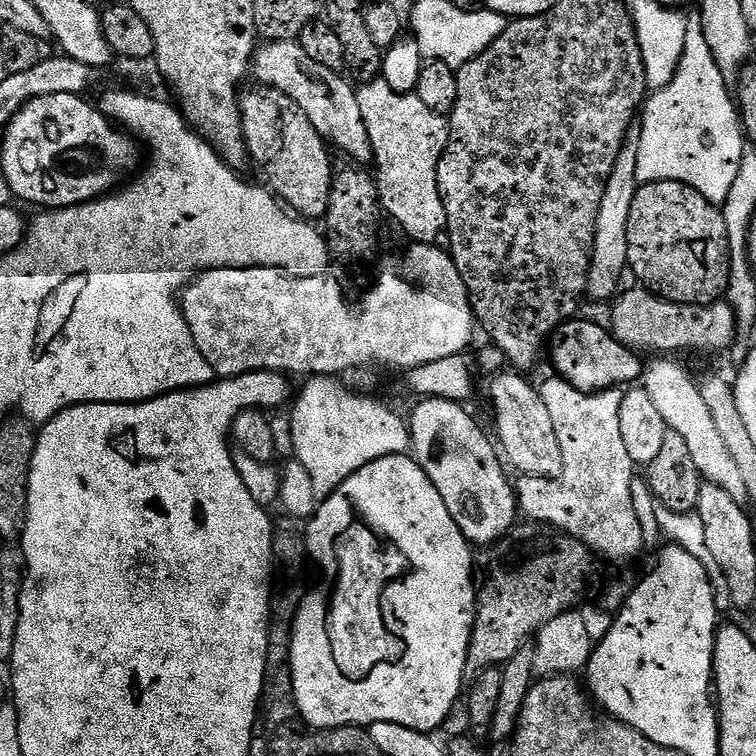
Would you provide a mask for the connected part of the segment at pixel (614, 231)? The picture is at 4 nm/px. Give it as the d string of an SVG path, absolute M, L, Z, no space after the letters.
M633 130L624 139L622 150L618 154L618 162L614 162L614 170L606 182L606 194L602 194L602 206L598 206L598 222L592 247L592 261L588 271L589 297L596 300L611 301L621 291L620 279L628 267L628 243L626 242L626 226L630 222L630 206L634 202L634 194L640 189L638 178L638 146L639 131Z

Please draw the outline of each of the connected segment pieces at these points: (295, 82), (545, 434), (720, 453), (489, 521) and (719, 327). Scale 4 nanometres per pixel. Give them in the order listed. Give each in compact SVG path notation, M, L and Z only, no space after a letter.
M274 40L264 42L256 49L252 57L251 71L257 76L261 85L276 88L286 98L294 98L298 106L310 118L314 130L333 149L336 148L347 159L361 165L373 163L370 134L366 134L366 122L362 118L362 106L358 106L357 89L351 88L339 72L326 70L326 66L318 66L306 50L296 40Z
M504 370L493 379L497 379L492 384L492 408L496 411L495 439L506 460L508 455L507 463L512 463L520 476L558 480L564 472L564 455L562 446L558 446L558 434L550 419L550 410L546 410L546 402L542 402L537 385L520 376L523 375L519 371Z
M656 358L652 365L648 364L643 369L642 387L650 394L654 406L662 413L662 418L668 423L671 431L682 434L686 438L686 447L690 449L690 455L694 457L694 466L698 466L701 477L707 483L714 486L722 486L730 498L734 498L739 504L749 503L746 482L738 471L738 466L732 461L723 439L720 436L714 417L706 407L702 399L700 385L694 379L688 377L688 372L680 364L675 364L672 358Z
M427 398L421 399L419 403L420 405L412 412L412 420L410 416L411 455L416 463L422 466L430 482L434 482L438 494L442 494L446 502L446 510L450 510L454 522L458 522L465 538L473 545L495 545L500 537L505 536L514 527L518 520L516 490L513 481L511 479L508 481L508 476L504 473L505 465L498 455L497 445L493 443L490 436L490 441L488 441L487 434L476 425L475 418L467 412L464 404L456 404L452 400Z
M643 286L635 287L629 292L621 291L611 305L610 331L627 348L641 353L656 352L652 354L676 354L672 352L684 352L687 348L720 354L730 348L736 336L736 316L735 310L727 302L679 304L663 300Z

